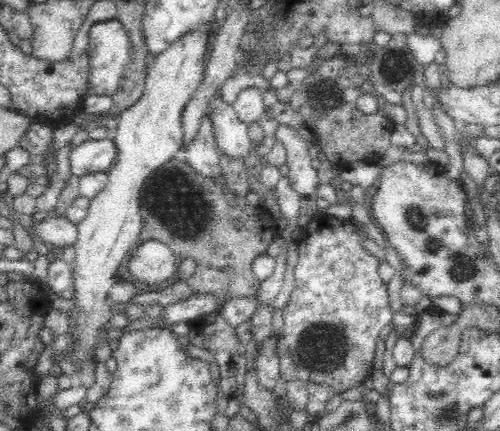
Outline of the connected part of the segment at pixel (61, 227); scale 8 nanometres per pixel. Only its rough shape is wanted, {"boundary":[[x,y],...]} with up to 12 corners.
{"boundary":[[48,216],[31,231],[36,244],[73,246],[77,226]]}

